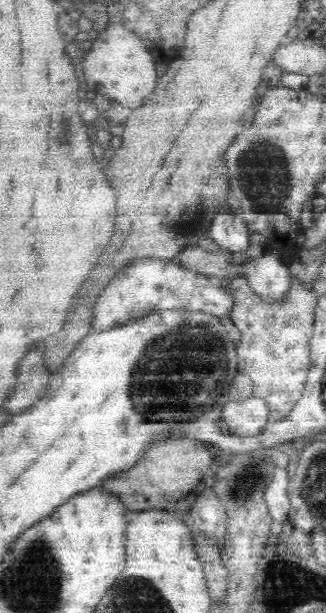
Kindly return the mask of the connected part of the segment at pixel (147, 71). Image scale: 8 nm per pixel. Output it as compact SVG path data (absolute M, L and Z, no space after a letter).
M123 21L122 26L116 26L116 24L108 26L106 31L99 34L97 39L93 41L89 52L84 54L83 73L88 90L94 88L93 91L106 94L108 98L115 99L127 108L136 108L136 106L144 104L144 100L156 90L156 84L158 84L158 70L156 70L152 53L138 35L126 30Z

